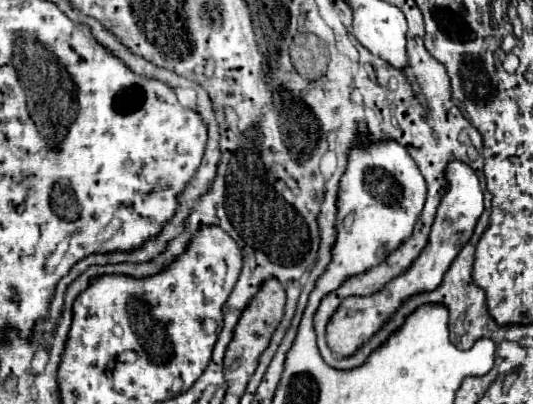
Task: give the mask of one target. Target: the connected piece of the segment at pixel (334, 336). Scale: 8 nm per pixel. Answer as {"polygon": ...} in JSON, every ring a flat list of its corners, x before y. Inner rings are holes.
{"polygon":[[456,159,456,161,450,161,446,167,446,181,448,181,448,189,440,199,434,223,430,227,428,243,422,249,422,253,414,259,414,263,376,293,366,295,366,297,346,297,338,305,336,313,330,317,326,325,326,341,334,353,340,353,342,357,352,355,364,341,372,337,372,333,376,333,382,327,382,323,398,309,398,305,406,297,420,293,420,291,436,289,442,281,442,275,446,273,446,267,450,267,450,263,460,253,462,245,472,237,474,225,484,211,482,189,480,189,478,177,470,165]]}

